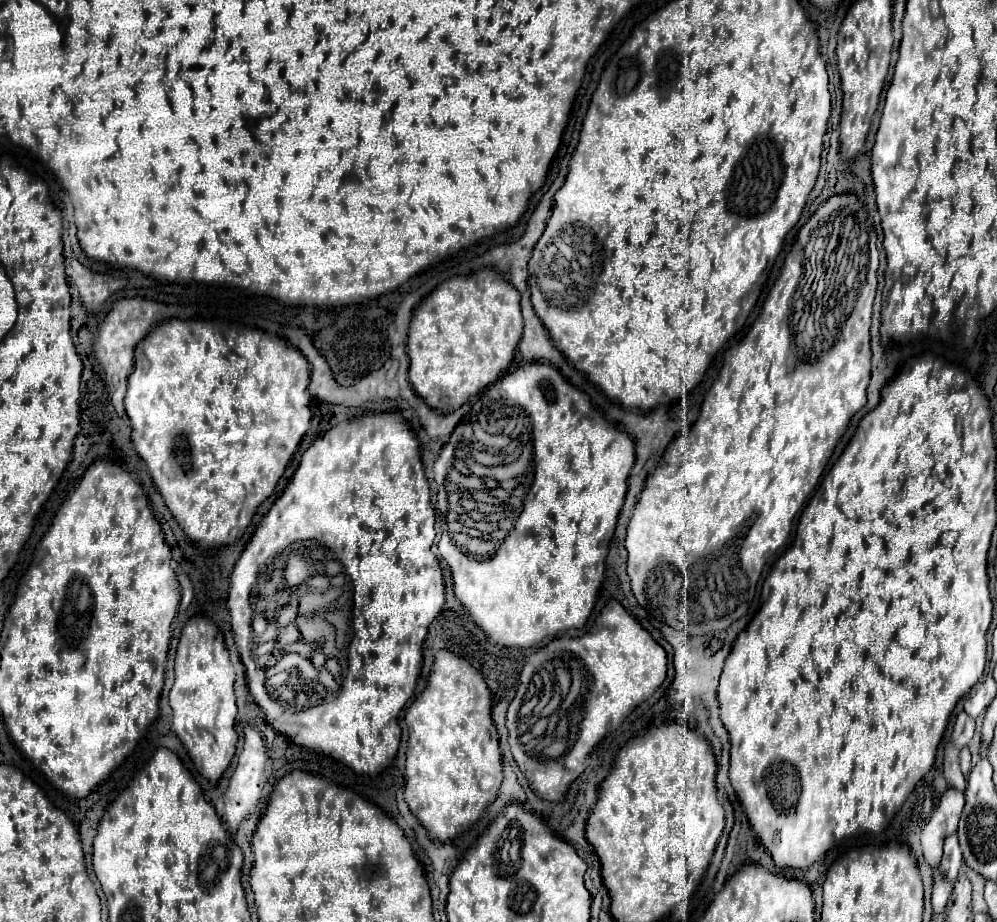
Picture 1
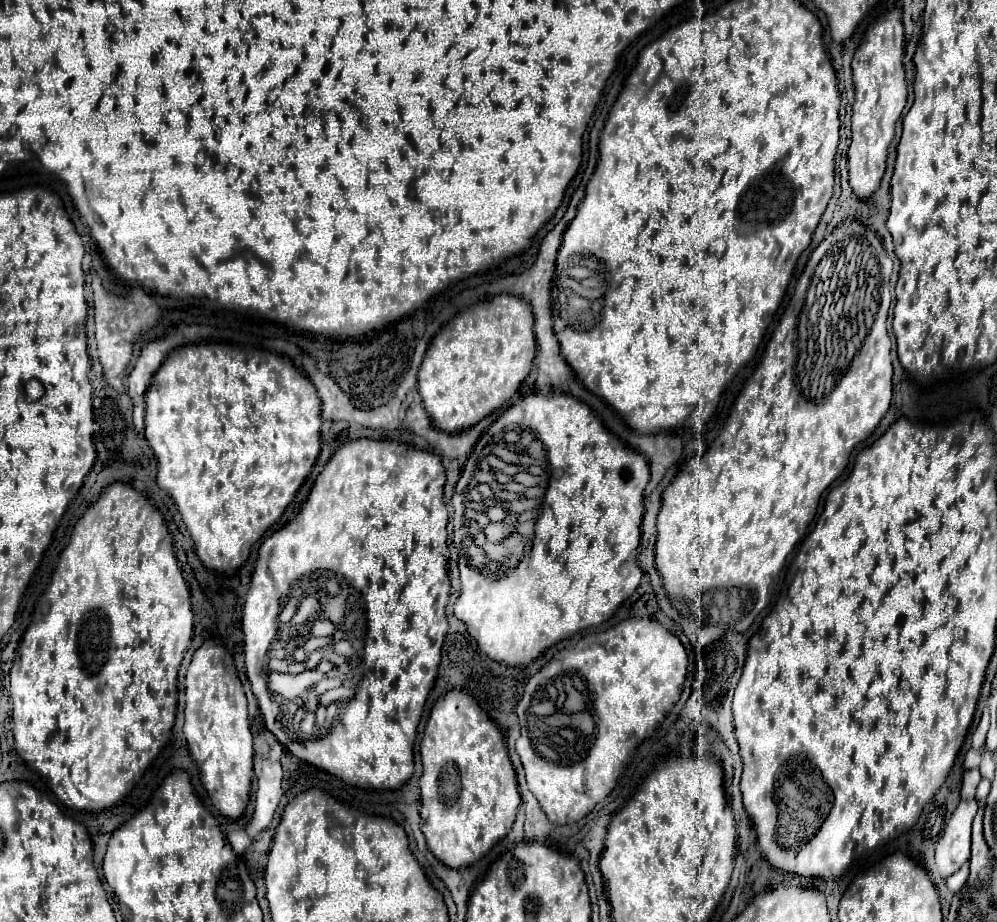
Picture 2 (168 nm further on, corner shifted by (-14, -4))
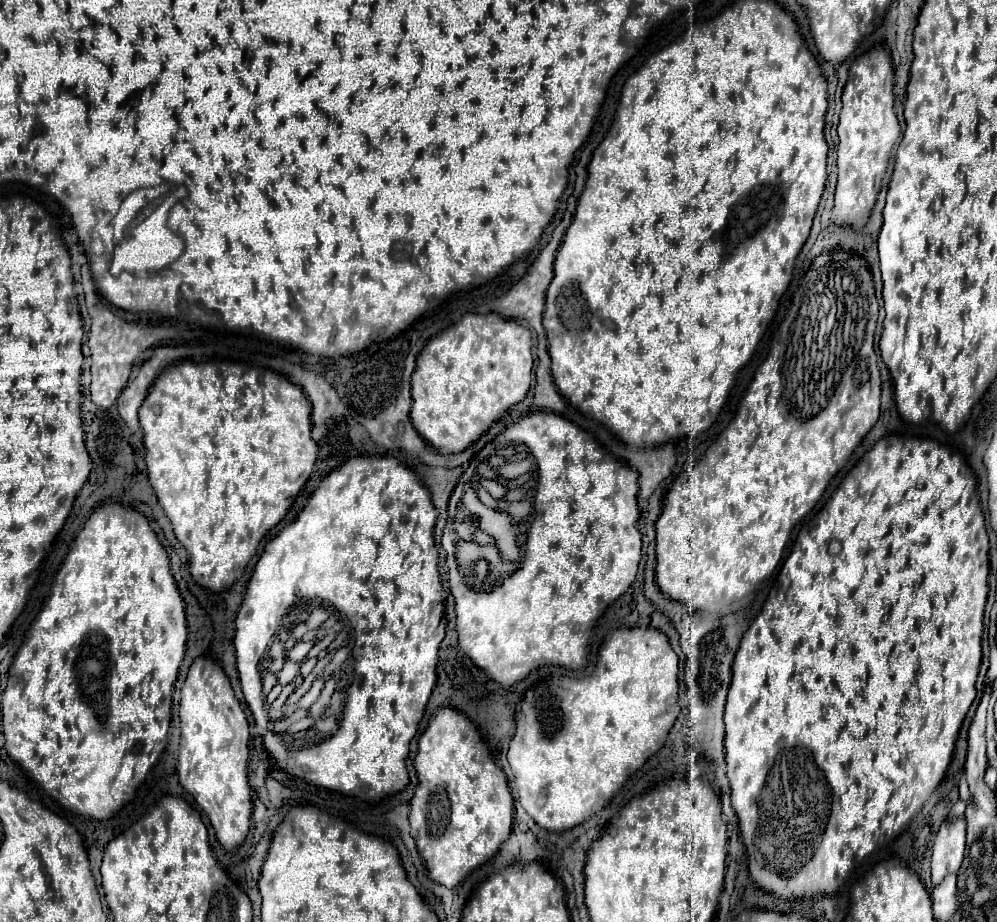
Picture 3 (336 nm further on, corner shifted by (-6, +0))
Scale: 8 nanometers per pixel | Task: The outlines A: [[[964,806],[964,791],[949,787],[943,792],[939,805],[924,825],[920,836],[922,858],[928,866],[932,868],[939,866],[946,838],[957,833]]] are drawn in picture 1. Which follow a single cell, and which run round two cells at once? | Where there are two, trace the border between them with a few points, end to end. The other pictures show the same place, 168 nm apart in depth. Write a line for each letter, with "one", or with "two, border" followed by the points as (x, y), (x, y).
A: one

